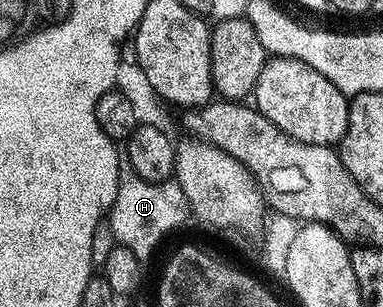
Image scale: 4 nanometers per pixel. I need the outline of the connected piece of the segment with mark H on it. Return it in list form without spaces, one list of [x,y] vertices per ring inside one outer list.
[[[122,170],[121,184],[117,196],[107,216],[107,227],[113,230],[113,235],[118,244],[142,261],[148,261],[153,255],[153,250],[161,243],[161,238],[168,231],[173,231],[185,218],[190,218],[191,208],[183,189],[176,183],[152,183],[143,181],[134,171]]]

